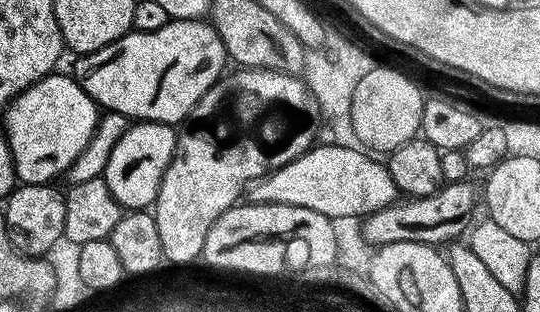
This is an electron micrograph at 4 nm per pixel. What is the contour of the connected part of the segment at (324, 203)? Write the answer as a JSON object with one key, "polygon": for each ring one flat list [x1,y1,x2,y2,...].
{"polygon":[[314,144,307,152,303,152,295,160,283,164,278,170,273,170,270,174,254,182,249,187,247,194,252,201,270,202,271,204,291,204,299,208,311,208,311,212,319,212,329,219,337,216,366,216,375,213,376,210,387,208,398,201,399,191,395,180,391,180,388,165,376,162,369,158,368,153,360,154,348,148,339,147,334,144,320,146]]}

